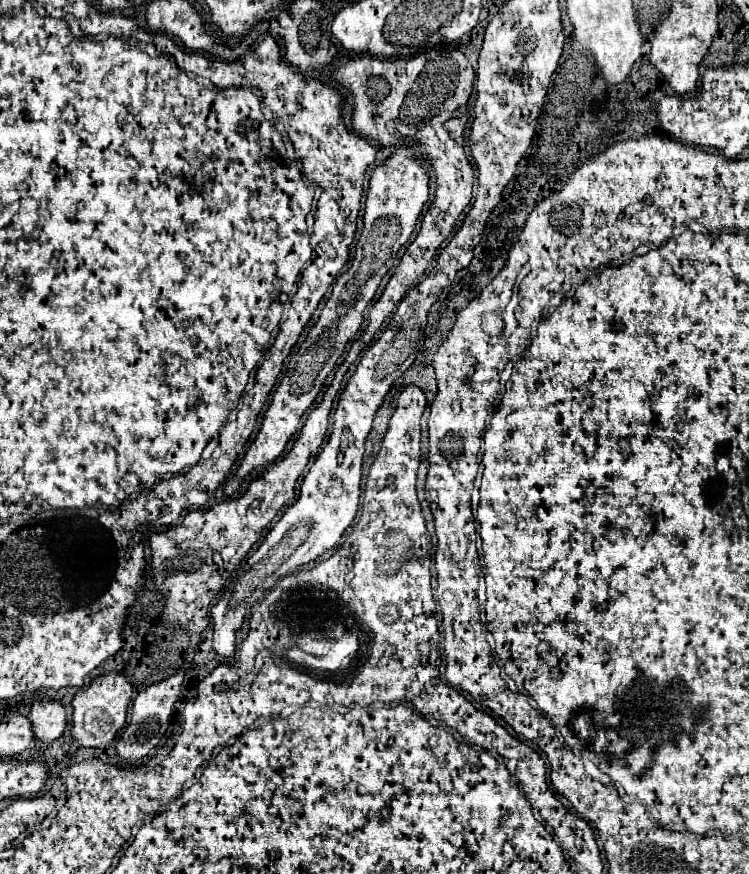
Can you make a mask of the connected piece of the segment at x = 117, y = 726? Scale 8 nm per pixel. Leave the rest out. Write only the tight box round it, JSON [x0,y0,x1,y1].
[72,673,132,747]

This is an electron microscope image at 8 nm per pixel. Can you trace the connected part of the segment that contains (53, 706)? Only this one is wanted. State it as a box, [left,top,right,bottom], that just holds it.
[28,701,66,745]

